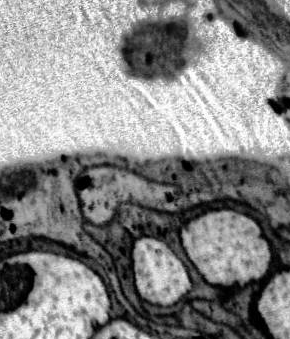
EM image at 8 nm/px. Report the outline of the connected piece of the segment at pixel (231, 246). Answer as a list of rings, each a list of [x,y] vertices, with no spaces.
[[[210,209],[180,229],[182,247],[206,283],[224,289],[242,289],[270,275],[274,253],[256,219],[234,209]]]

